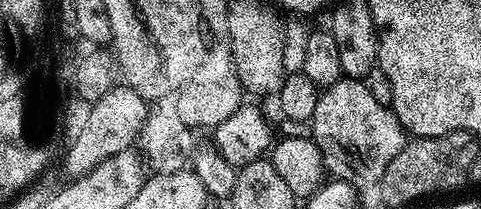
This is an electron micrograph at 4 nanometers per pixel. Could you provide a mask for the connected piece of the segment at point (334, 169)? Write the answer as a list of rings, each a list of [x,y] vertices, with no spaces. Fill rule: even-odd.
[[[343,77],[333,86],[321,89],[318,108],[314,108],[311,139],[320,150],[325,171],[332,178],[341,178],[343,182],[349,182],[351,186],[357,188],[375,187],[386,172],[386,168],[390,168],[390,160],[394,160],[394,156],[402,152],[406,141],[406,131],[391,108],[378,104],[378,100],[374,100],[367,81]]]

